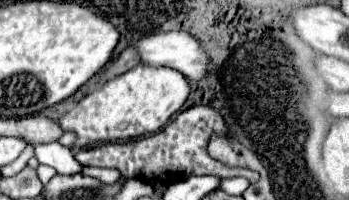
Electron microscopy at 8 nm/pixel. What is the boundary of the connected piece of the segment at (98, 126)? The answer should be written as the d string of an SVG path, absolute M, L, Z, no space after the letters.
M140 63L134 69L126 71L124 75L118 75L106 81L96 91L88 93L58 123L62 125L64 131L74 131L78 135L78 141L72 147L72 151L78 153L82 147L128 141L142 137L146 133L160 131L166 125L166 121L184 105L188 93L190 85L180 71Z

